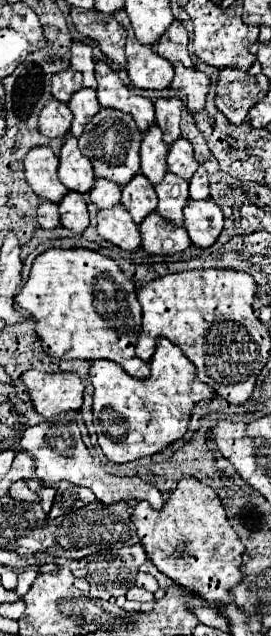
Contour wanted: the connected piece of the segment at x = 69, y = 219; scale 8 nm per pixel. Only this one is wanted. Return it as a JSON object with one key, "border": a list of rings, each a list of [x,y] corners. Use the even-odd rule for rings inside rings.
{"border":[[[71,191],[69,195],[65,195],[63,201],[59,203],[59,213],[61,225],[77,235],[81,235],[89,227],[89,211],[81,193]]]}

